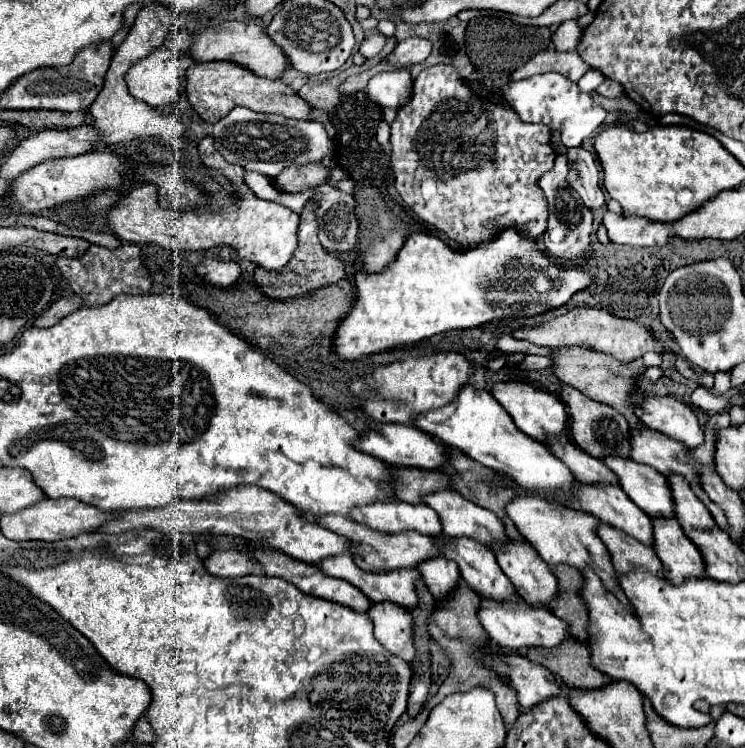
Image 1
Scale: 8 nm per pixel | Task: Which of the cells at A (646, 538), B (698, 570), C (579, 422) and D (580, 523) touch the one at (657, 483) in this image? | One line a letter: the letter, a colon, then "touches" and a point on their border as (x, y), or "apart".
A: touches (634, 502)
B: touches (663, 519)
C: touches (616, 456)
D: apart

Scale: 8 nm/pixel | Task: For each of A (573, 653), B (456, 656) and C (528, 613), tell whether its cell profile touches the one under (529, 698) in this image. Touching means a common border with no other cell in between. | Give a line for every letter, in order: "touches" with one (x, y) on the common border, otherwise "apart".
A: touches (545, 668)
B: touches (515, 688)
C: touches (516, 650)

